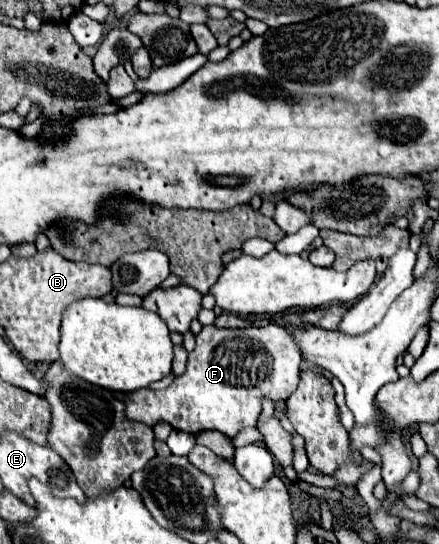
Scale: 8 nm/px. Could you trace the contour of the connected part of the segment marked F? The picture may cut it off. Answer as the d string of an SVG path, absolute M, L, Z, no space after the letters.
M204 326L196 336L196 348L188 354L188 368L164 390L136 390L126 394L126 416L134 422L154 426L168 422L174 430L198 434L218 430L234 438L242 428L256 426L262 412L260 398L270 396L274 402L286 400L298 386L300 348L282 326L220 330Z

